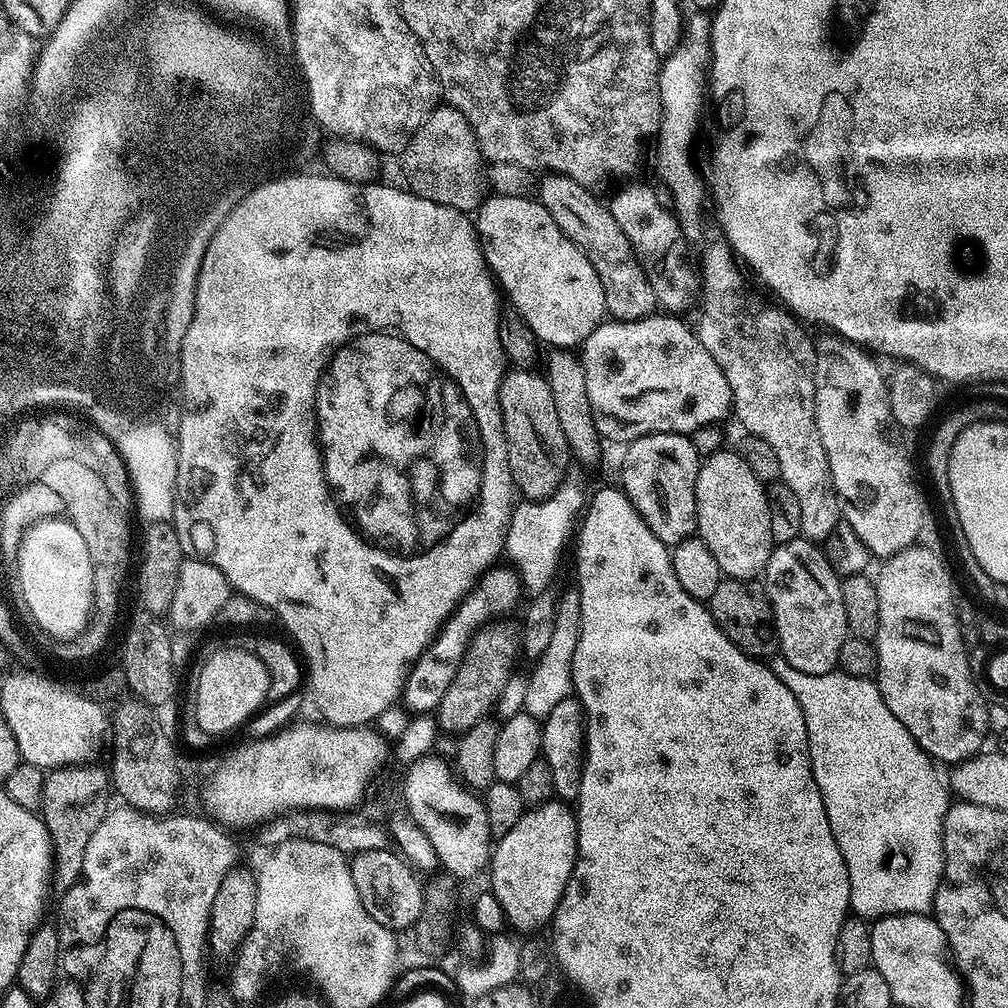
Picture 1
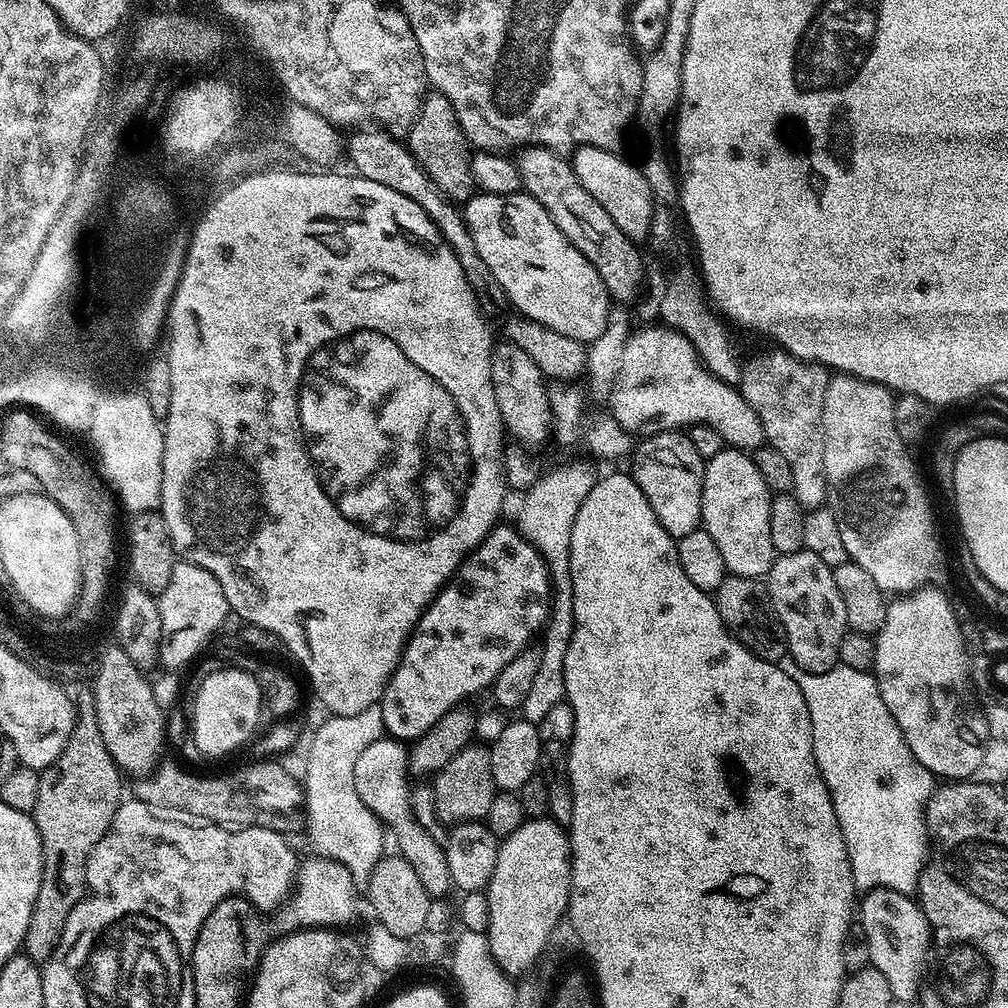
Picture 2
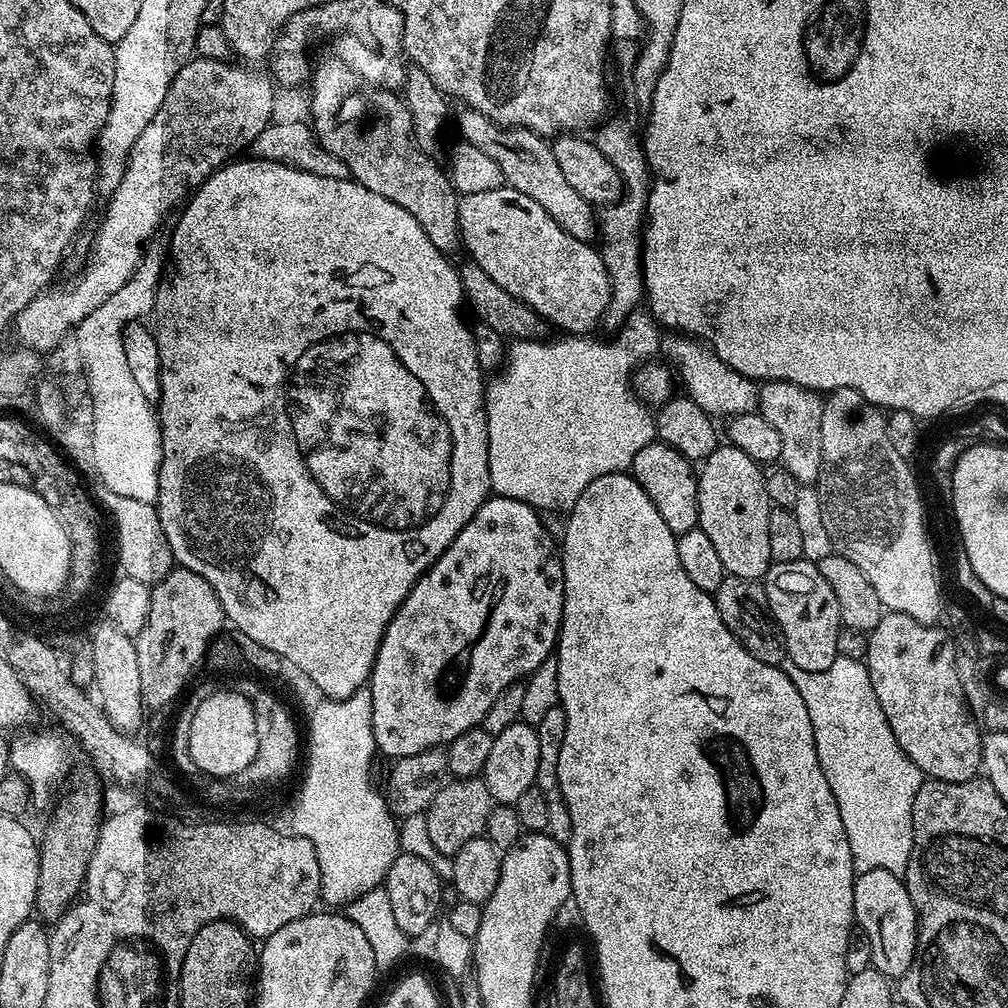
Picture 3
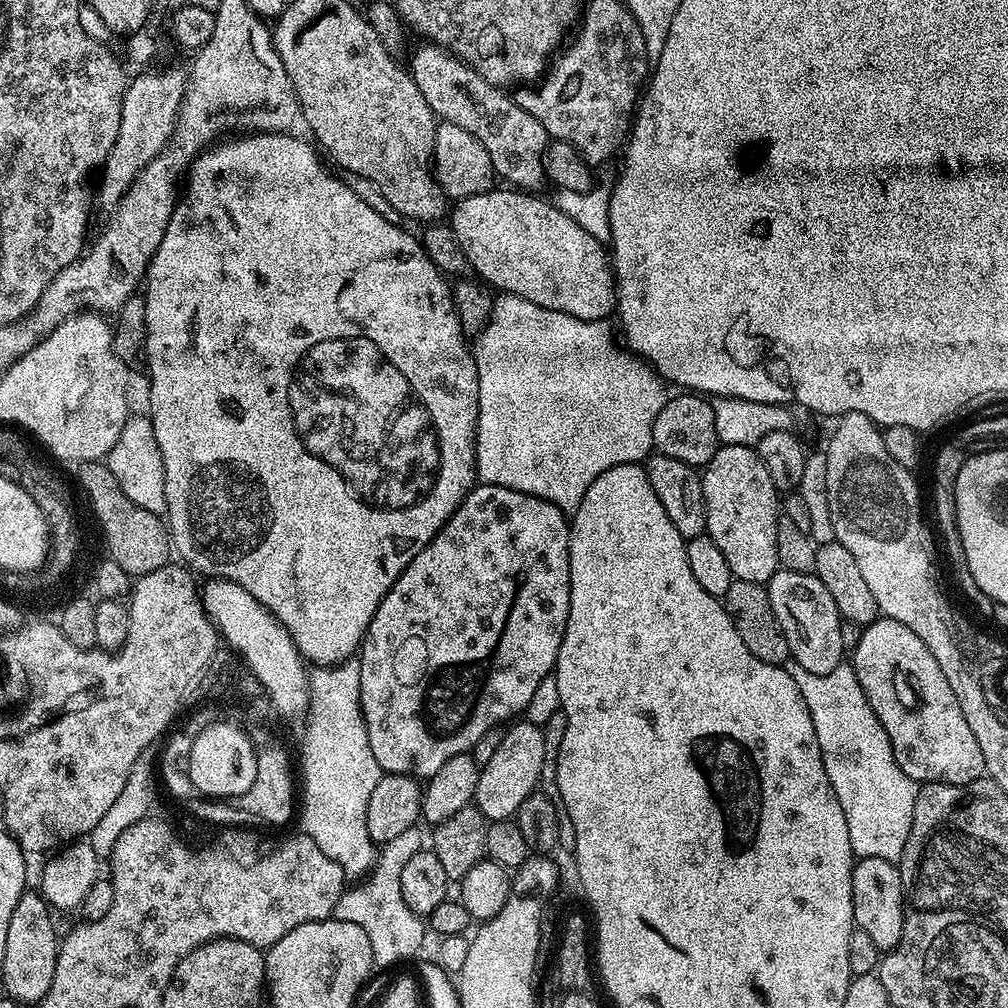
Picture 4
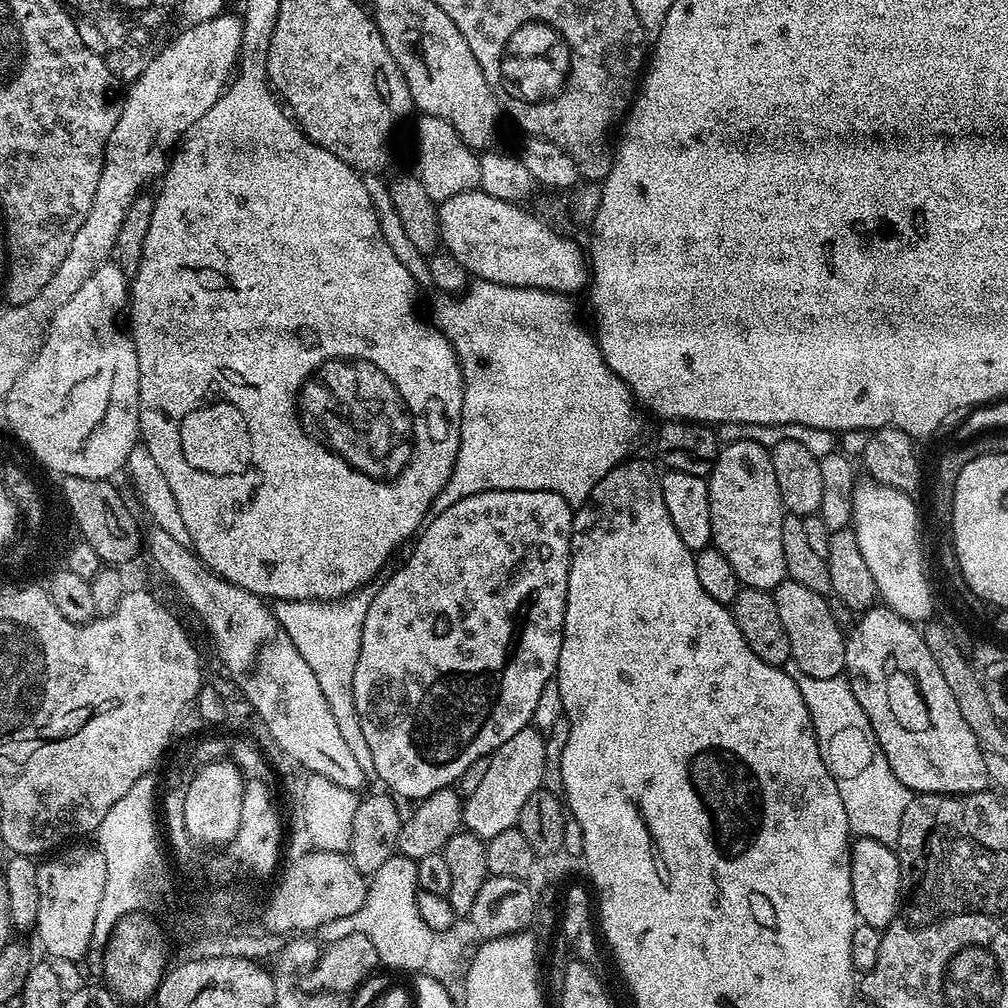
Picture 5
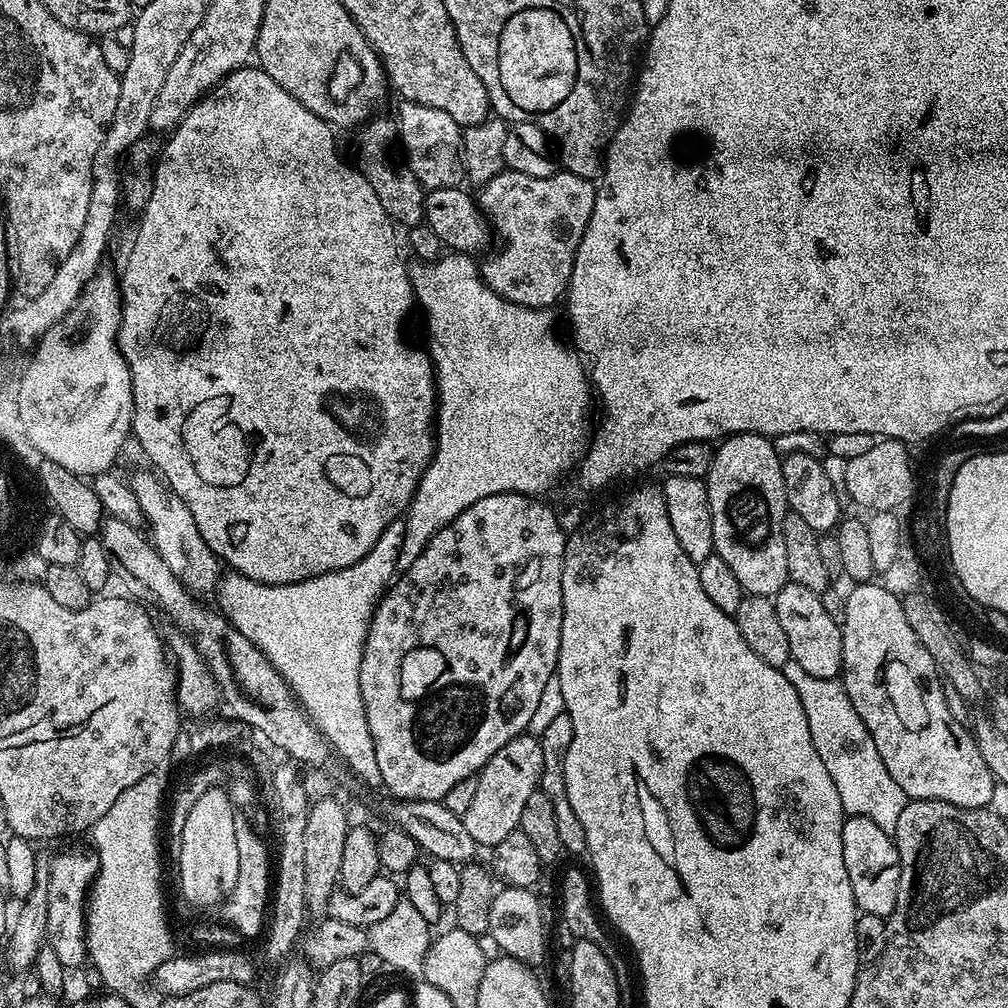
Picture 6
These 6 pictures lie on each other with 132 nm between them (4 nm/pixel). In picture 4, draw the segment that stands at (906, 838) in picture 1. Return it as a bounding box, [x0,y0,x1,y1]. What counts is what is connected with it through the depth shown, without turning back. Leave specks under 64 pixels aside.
[782,658,921,865]

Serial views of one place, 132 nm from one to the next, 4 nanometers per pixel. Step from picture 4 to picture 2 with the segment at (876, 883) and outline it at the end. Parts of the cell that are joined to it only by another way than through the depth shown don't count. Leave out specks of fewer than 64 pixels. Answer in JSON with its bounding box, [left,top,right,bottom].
[858,888,932,1001]

